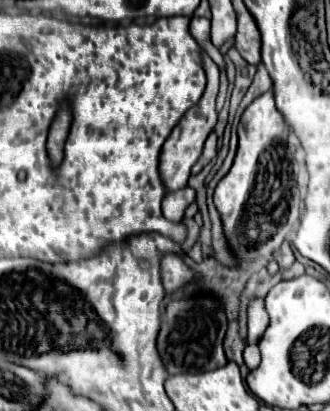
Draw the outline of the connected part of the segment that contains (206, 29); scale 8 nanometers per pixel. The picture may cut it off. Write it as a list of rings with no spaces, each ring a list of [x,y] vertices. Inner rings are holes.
[[[194,16],[190,21],[190,34],[194,36],[194,40],[207,52],[208,56],[218,66],[220,72],[226,73],[226,65],[222,54],[211,42],[211,22],[210,19]]]

